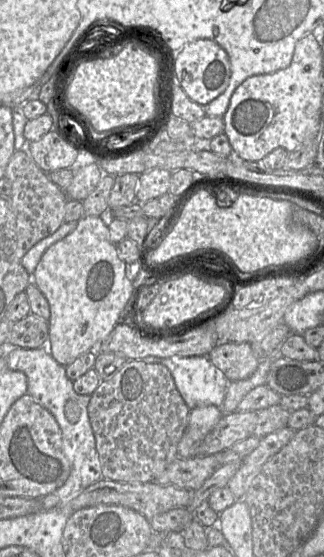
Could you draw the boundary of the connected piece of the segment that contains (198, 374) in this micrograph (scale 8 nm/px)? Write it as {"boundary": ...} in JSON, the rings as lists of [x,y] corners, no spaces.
{"boundary":[[[147,356],[142,360],[145,363],[163,364],[169,369],[176,388],[190,410],[203,405],[214,405],[222,408],[229,380],[221,370],[214,366],[207,356]]]}

